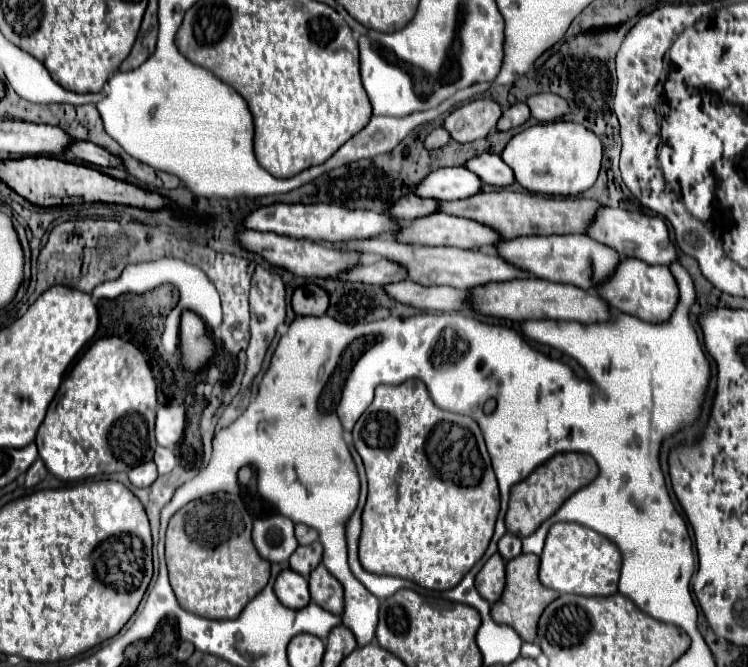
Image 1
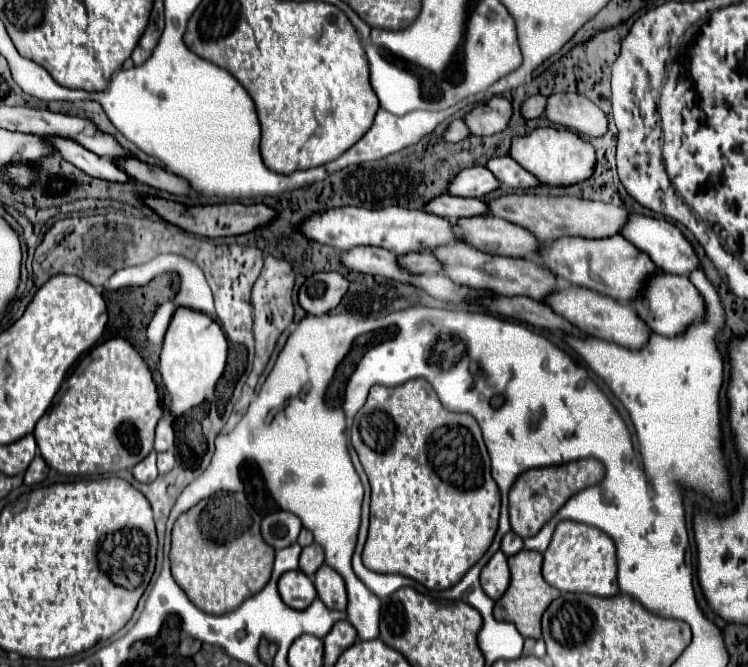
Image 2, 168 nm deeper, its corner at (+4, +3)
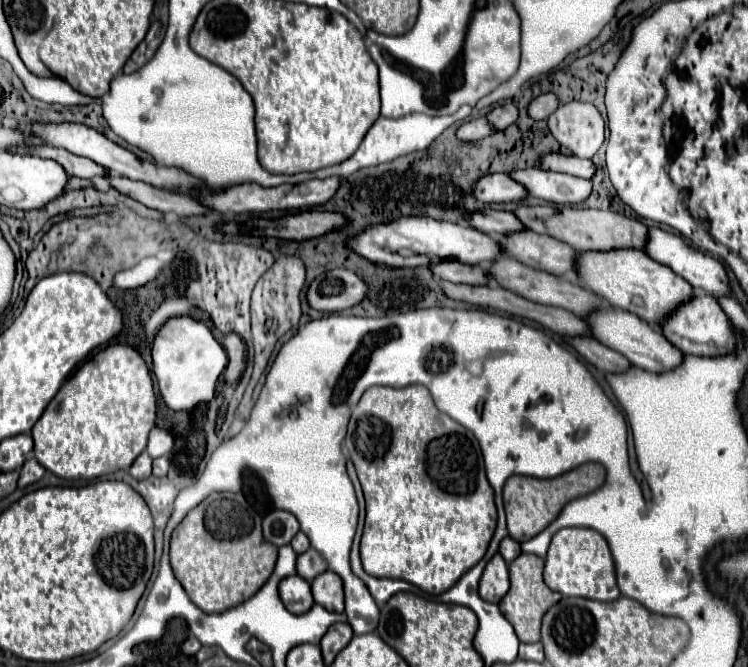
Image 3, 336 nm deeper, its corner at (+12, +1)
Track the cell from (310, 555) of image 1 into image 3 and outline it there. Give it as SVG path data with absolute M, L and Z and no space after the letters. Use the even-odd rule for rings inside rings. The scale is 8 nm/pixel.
M308 548L306 554L298 554L298 560L296 560L296 572L312 582L318 574L322 574L326 570L326 560L314 550L314 548Z

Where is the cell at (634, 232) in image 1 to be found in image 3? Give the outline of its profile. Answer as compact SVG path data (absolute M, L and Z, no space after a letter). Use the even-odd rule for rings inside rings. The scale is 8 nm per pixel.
M648 228L648 246L644 246L644 254L648 254L652 260L660 262L660 264L666 264L670 266L678 276L682 276L690 286L694 288L700 288L712 296L722 296L722 294L730 294L730 288L728 288L728 276L726 276L726 270L724 266L708 256L708 254L702 254L694 248L690 248L680 236L676 234L670 234L662 228Z

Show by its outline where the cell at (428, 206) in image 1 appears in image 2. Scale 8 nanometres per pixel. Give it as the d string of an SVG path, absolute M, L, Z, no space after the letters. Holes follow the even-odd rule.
M450 194L440 196L440 200L432 200L432 204L428 204L426 210L432 214L450 218L450 220L470 218L470 216L488 216L490 214L488 204L484 200L460 198L460 196L450 196Z

